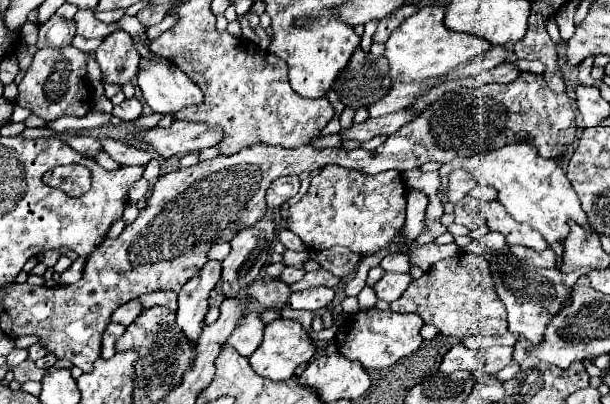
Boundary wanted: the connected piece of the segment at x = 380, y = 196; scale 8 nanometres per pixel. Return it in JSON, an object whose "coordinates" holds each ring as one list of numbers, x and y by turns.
{"coordinates":[[326,165,306,191,306,195,288,207,286,225,308,249,330,249,344,245,360,255,370,255,396,241,406,217,406,185,402,173,384,171,366,175,354,169]]}

